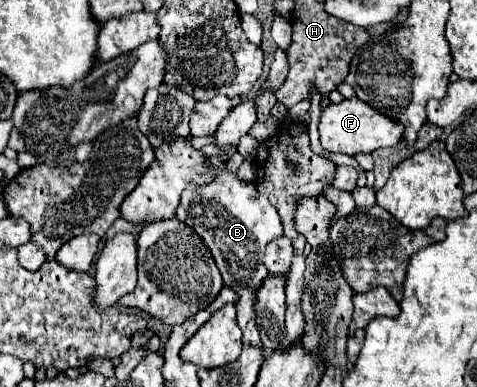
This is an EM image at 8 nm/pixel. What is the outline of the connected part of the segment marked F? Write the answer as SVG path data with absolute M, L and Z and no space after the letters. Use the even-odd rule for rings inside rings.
M358 97L344 99L338 105L330 105L322 109L320 123L320 143L328 151L346 153L346 155L358 155L358 153L372 153L382 147L394 147L402 139L402 127L394 123L392 119L386 119L382 113L374 111L372 107L366 107Z

